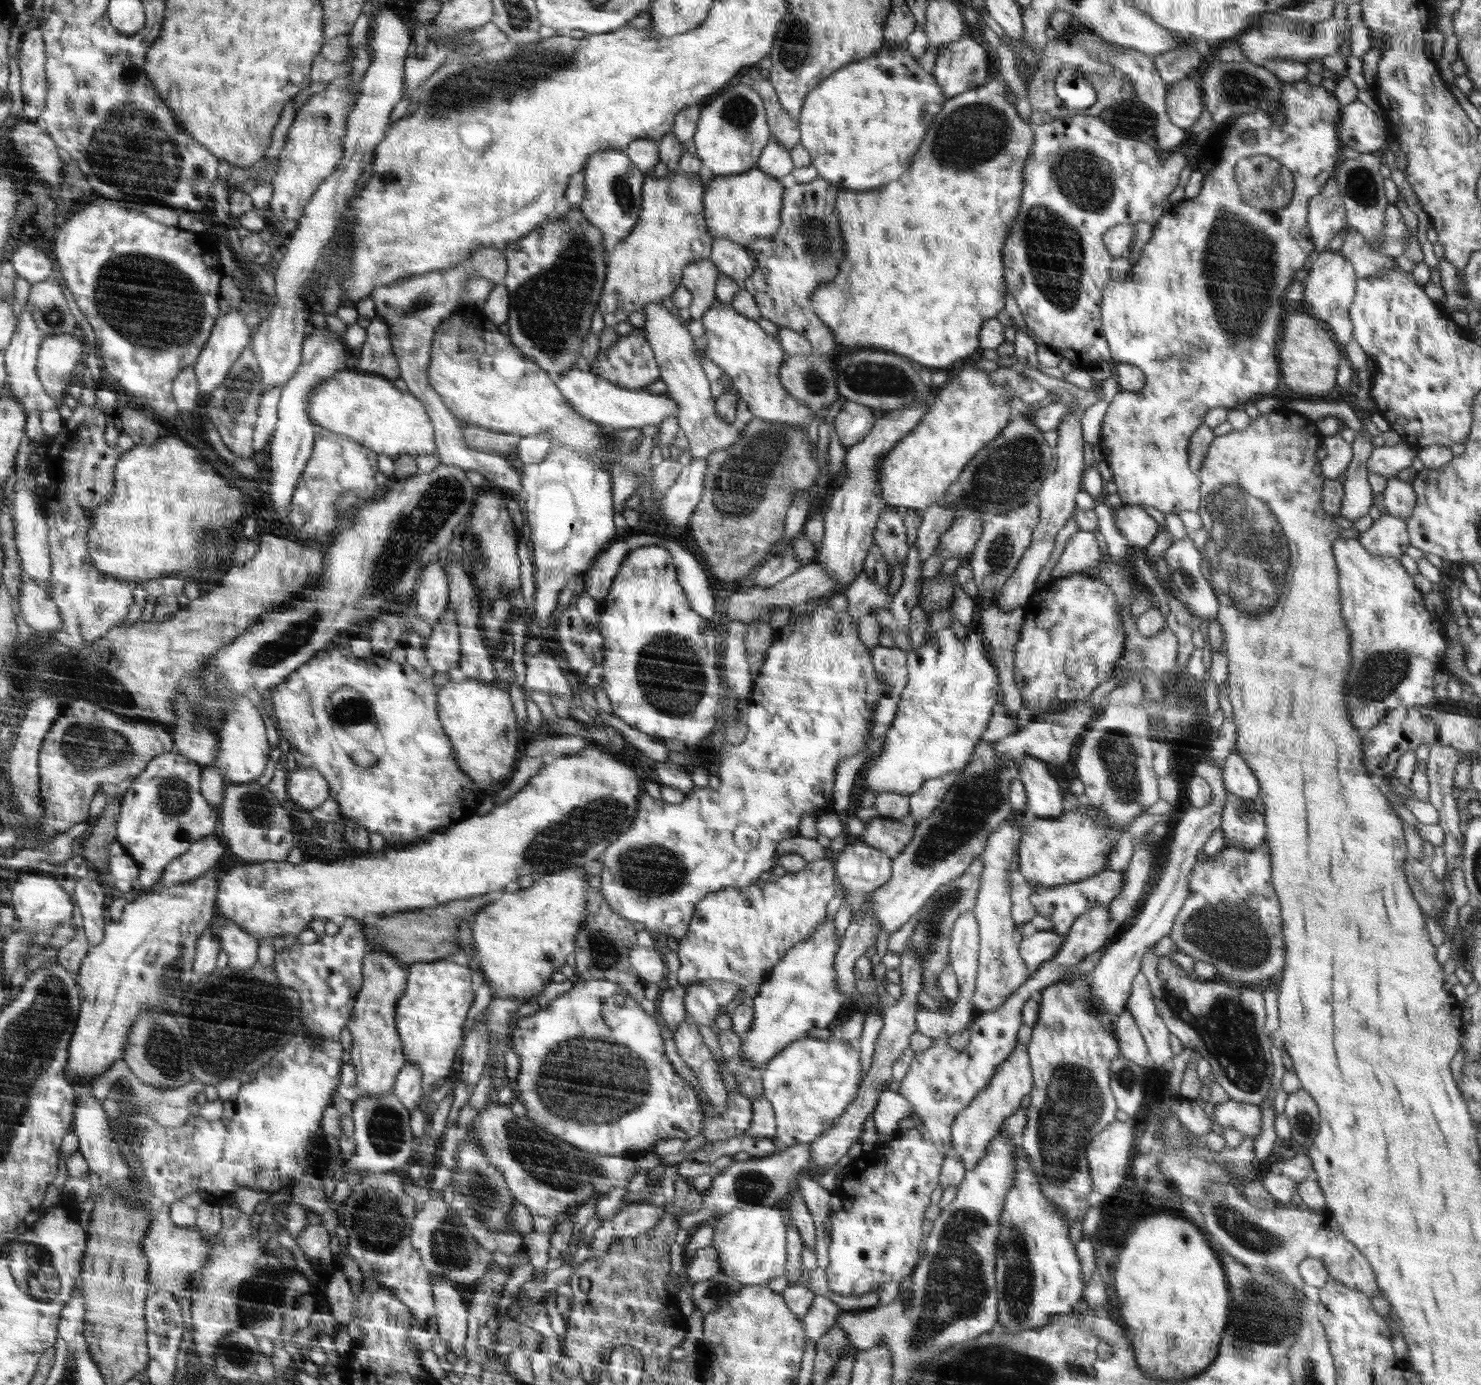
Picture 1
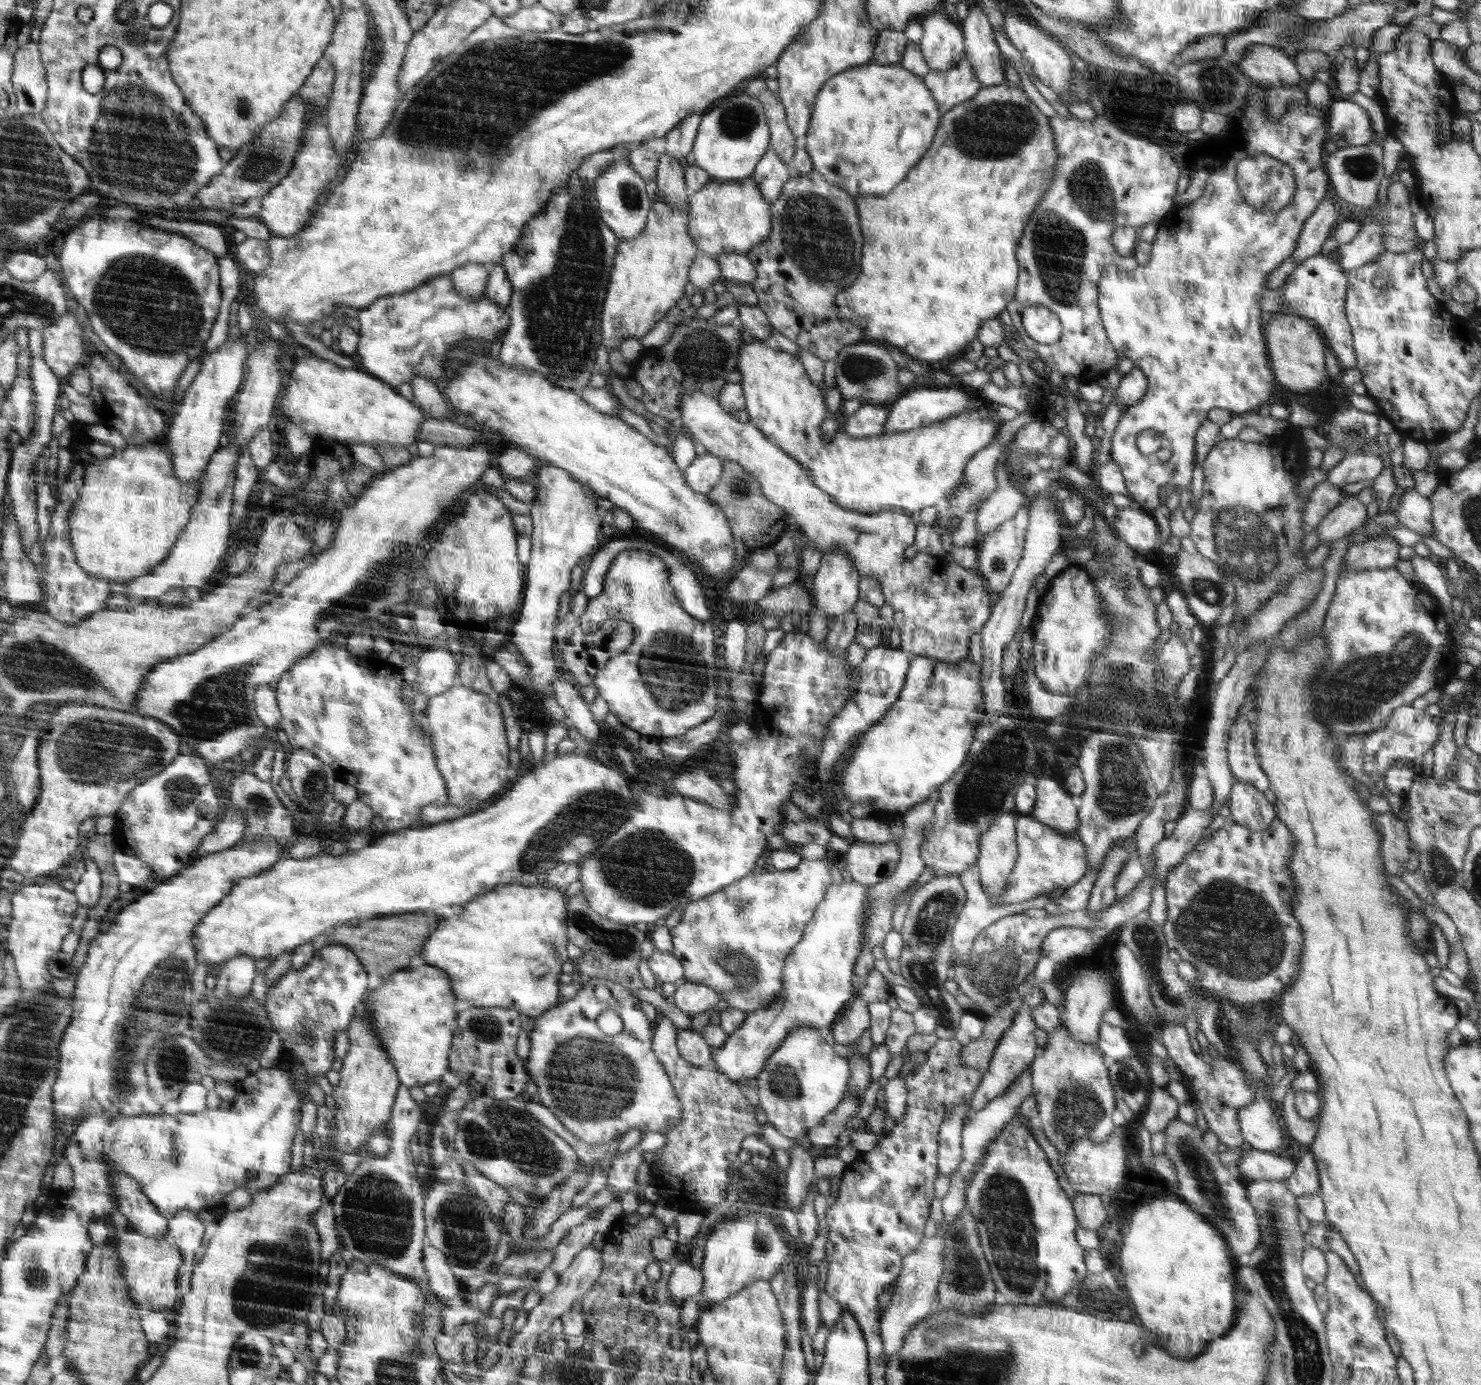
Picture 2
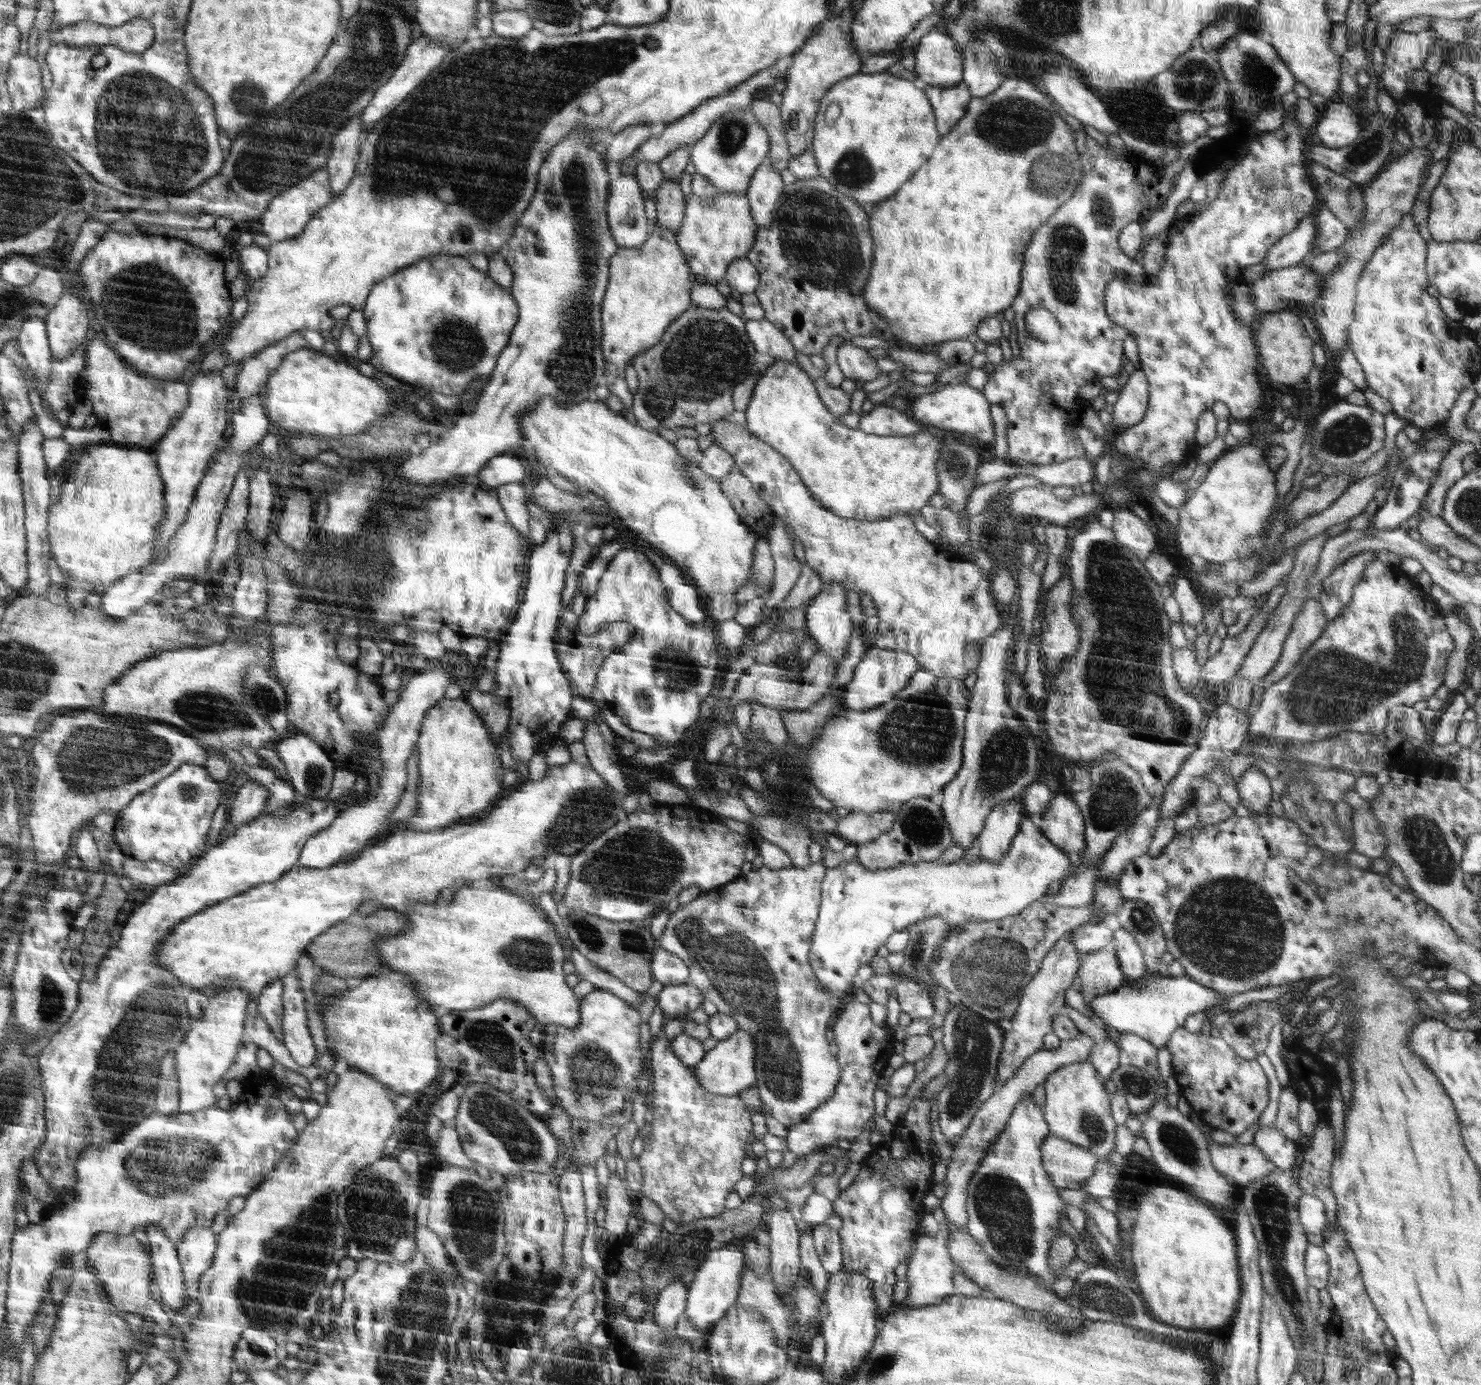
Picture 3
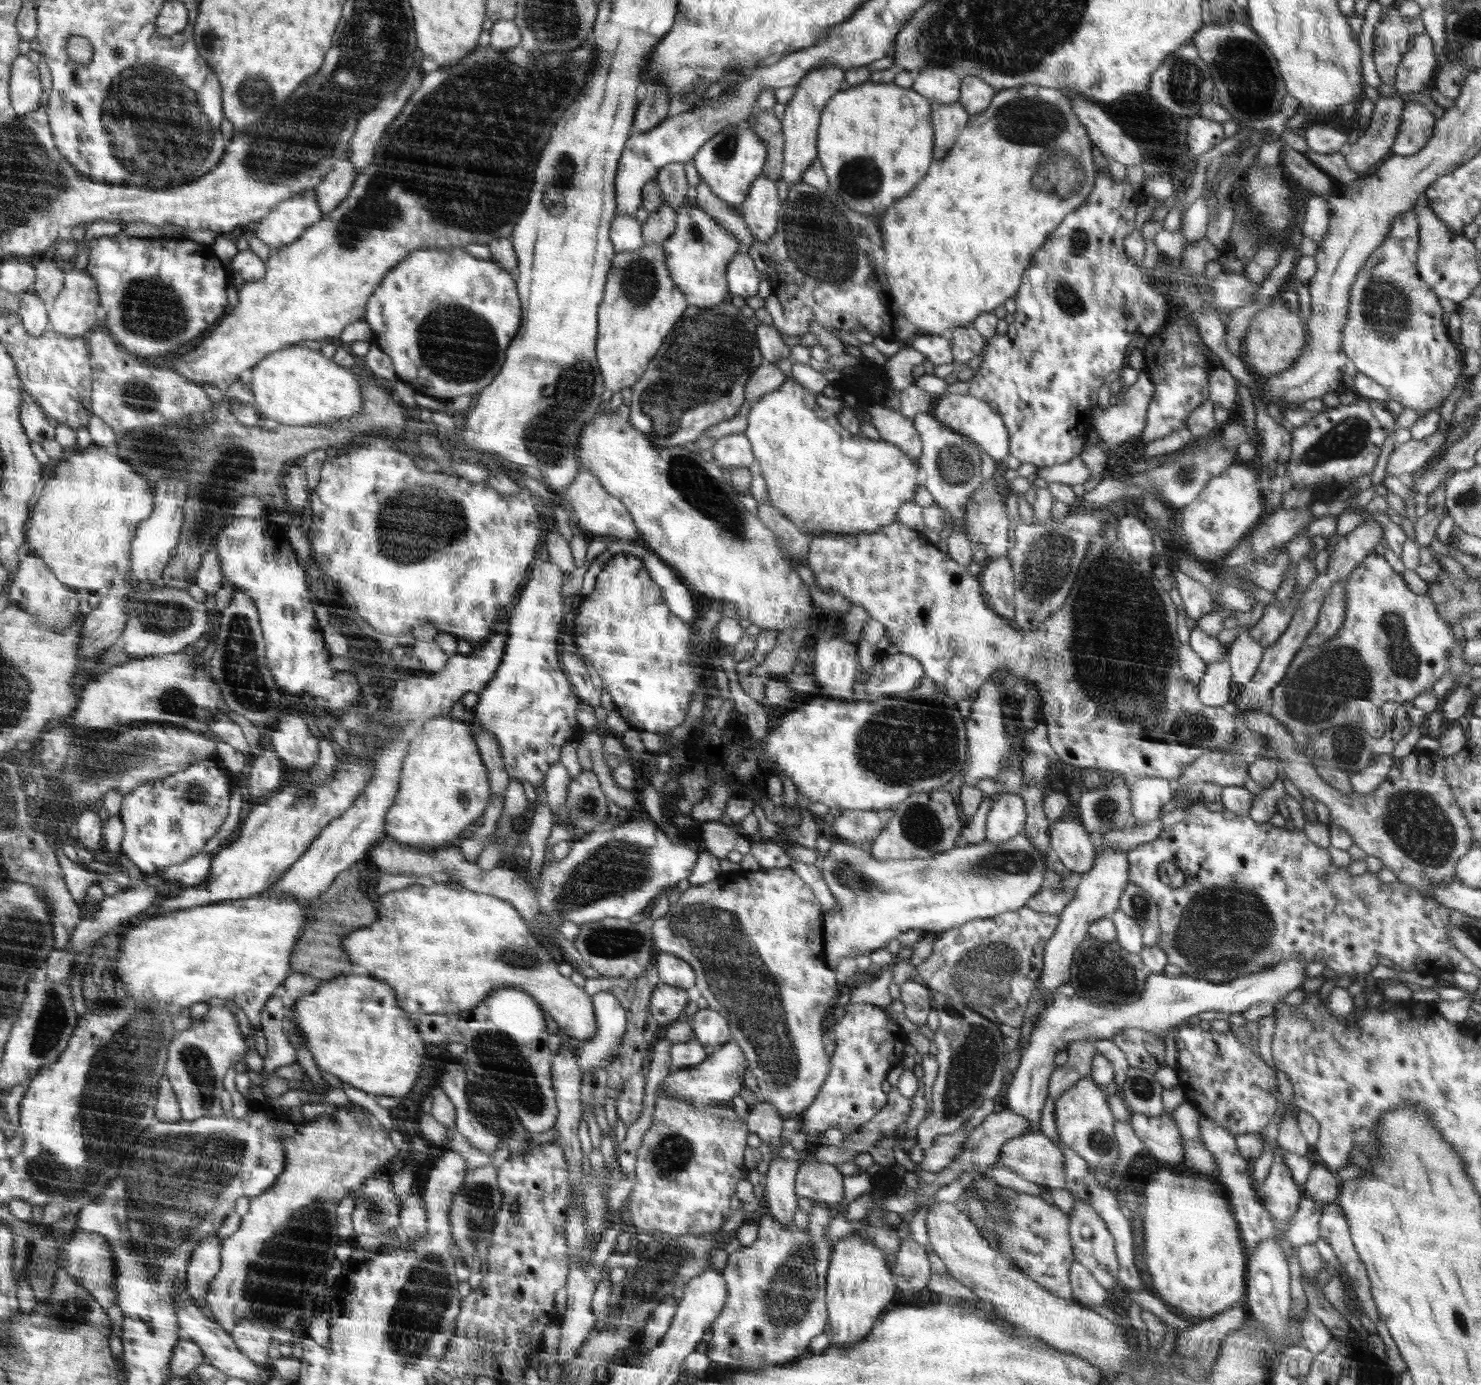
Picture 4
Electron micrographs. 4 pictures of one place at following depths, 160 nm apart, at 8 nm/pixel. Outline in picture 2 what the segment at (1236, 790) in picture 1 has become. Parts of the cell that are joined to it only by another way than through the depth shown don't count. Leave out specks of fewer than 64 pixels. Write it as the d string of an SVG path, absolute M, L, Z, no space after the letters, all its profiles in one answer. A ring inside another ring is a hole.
M1240 715L1229 730L1227 762L1231 774L1240 783L1252 784L1264 793L1270 790L1270 781L1258 763L1252 723L1246 715Z

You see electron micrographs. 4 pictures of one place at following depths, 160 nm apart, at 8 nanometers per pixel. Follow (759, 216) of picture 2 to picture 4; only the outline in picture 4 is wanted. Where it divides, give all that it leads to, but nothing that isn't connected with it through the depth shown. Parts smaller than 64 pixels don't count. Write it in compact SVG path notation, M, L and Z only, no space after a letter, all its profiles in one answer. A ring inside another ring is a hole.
M694 203L677 210L674 232L663 242L672 282L684 293L688 304L696 307L714 307L724 302L726 268L740 252L736 237L724 228L713 216Z

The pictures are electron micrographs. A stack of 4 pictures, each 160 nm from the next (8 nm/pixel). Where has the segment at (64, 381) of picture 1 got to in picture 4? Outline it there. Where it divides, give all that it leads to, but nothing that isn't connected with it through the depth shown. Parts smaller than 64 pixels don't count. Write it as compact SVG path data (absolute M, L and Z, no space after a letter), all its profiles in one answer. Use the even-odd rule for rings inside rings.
M87 269L65 272L64 288L50 314L50 328L66 337L88 334L96 322L99 286Z

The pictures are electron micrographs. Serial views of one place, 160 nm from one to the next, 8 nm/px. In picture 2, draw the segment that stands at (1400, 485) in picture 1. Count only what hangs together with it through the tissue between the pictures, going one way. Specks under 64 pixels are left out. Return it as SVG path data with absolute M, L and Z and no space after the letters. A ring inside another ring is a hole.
M1408 489L1399 502L1401 503L1395 510L1399 524L1422 536L1434 538L1433 526L1431 526L1431 502L1414 489Z

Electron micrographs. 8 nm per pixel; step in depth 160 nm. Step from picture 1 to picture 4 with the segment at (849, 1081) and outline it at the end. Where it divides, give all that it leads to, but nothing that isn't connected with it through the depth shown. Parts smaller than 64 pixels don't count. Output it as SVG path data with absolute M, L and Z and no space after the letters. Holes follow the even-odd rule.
M790 868L767 869L767 871L745 871L740 869L730 873L724 873L708 883L690 886L684 896L677 903L671 905L671 909L658 920L653 922L653 944L658 951L669 952L679 956L682 960L692 964L695 969L695 986L700 994L707 1000L708 1008L727 1017L731 1027L733 1041L740 1045L749 1062L749 1070L754 1076L760 1088L762 1100L776 1107L780 1116L784 1119L792 1118L800 1114L802 1110L810 1107L815 1102L816 1094L820 1092L820 1086L828 1079L832 1071L831 1058L824 1052L822 1042L822 1018L830 1006L830 1000L836 996L836 979L834 971L826 968L824 958L823 939L823 908L819 900L812 892L811 885Z

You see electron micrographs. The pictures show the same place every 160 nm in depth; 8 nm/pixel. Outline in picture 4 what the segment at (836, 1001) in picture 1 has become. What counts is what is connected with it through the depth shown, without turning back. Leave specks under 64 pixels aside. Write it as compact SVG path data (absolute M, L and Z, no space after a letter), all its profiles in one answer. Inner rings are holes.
M1021 833L1015 838L1008 840L1001 844L992 844L987 841L983 841L981 844L968 844L966 847L951 848L949 851L942 852L939 855L927 859L912 858L908 860L902 859L888 859L878 860L875 856L871 855L871 852L863 851L860 848L860 844L854 844L850 842L836 842L832 844L830 850L820 857L818 867L821 870L822 876L829 886L830 893L836 899L836 906L832 912L827 912L823 915L823 928L828 928L828 948L825 948L823 960L828 960L828 966L834 968L838 964L841 958L856 958L857 956L869 955L873 950L878 948L884 949L892 940L897 938L911 929L924 929L927 933L932 931L943 932L950 928L960 927L966 924L968 920L976 918L992 918L998 914L1003 914L1009 911L1016 911L1027 905L1027 901L1032 899L1040 888L1043 887L1043 880L1045 877L1045 860L1043 856L1038 852L1038 849L1032 845L1032 842ZM729 1041L722 1048L716 1049L700 1065L694 1067L671 1069L660 1083L658 1093L662 1091L668 1095L667 1099L676 1099L683 1103L704 1108L716 1103L731 1102L744 1087L744 1072L749 1070L749 1062L743 1049L736 1041Z

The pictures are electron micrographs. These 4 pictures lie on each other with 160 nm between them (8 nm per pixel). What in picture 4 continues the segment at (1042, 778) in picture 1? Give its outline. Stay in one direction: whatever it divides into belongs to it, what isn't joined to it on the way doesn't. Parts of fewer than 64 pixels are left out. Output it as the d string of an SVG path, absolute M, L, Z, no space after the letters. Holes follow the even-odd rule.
M1076 817L1062 818L1052 824L1050 846L1058 855L1058 860L1078 877L1095 866L1097 853L1088 832Z

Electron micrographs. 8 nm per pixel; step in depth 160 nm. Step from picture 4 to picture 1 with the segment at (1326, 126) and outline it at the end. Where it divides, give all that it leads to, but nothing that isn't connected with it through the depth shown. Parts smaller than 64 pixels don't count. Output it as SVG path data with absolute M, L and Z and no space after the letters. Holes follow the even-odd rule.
M1358 99L1348 106L1341 107L1341 119L1337 135L1342 148L1348 147L1356 152L1381 152L1386 144L1386 124L1382 114L1374 112Z

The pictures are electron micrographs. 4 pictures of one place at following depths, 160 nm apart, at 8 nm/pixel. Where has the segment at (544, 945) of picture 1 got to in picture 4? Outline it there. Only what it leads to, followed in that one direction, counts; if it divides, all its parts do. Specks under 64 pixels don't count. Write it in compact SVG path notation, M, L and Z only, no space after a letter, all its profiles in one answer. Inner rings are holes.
M434 882L412 884L406 889L373 898L373 901L379 919L369 927L348 934L343 948L358 972L386 981L393 988L397 1003L405 1013L460 1014L476 1007L497 988L518 987L535 997L544 1012L555 1019L564 1038L582 1042L596 1036L598 1021L592 996L560 974L559 964L552 958L550 950L540 944L532 928L508 901Z

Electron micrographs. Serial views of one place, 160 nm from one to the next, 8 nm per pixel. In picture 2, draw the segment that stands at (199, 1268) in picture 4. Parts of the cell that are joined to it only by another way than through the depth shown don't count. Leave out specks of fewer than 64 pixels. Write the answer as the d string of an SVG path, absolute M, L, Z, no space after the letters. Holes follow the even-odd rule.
M191 1210L178 1211L172 1218L167 1219L168 1238L174 1242L182 1254L183 1264L179 1270L178 1284L179 1299L182 1300L190 1291L194 1268L198 1264L196 1254L204 1248L205 1224L199 1215Z

